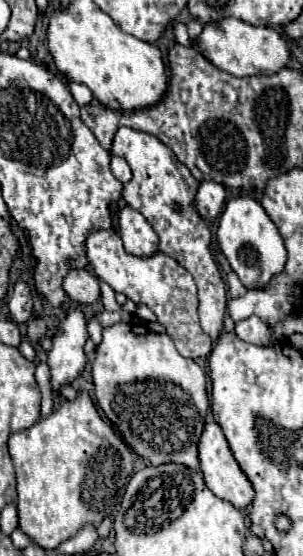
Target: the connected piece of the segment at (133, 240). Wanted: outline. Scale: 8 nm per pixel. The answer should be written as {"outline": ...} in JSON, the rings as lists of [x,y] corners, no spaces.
{"outline":[[[124,207],[120,211],[120,237],[124,241],[124,249],[132,255],[152,255],[158,249],[158,235],[152,225],[132,207]]]}

